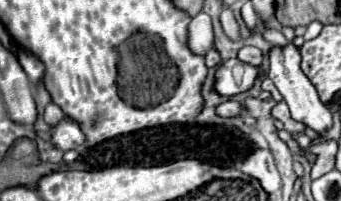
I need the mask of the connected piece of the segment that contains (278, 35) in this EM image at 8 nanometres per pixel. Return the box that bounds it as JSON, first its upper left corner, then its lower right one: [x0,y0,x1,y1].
[262,27,288,47]

